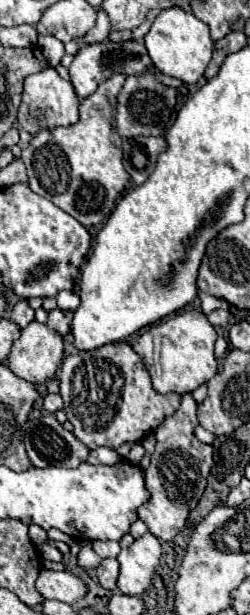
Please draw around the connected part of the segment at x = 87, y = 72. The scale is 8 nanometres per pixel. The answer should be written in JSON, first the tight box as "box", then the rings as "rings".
{"box":[69,41,153,99],"rings":[[[103,41],[103,43],[85,43],[79,47],[77,55],[73,57],[73,63],[69,67],[71,83],[79,95],[79,99],[85,99],[91,95],[107,77],[115,73],[115,67],[119,67],[119,73],[125,75],[143,75],[153,67],[151,57],[141,41]]]}

